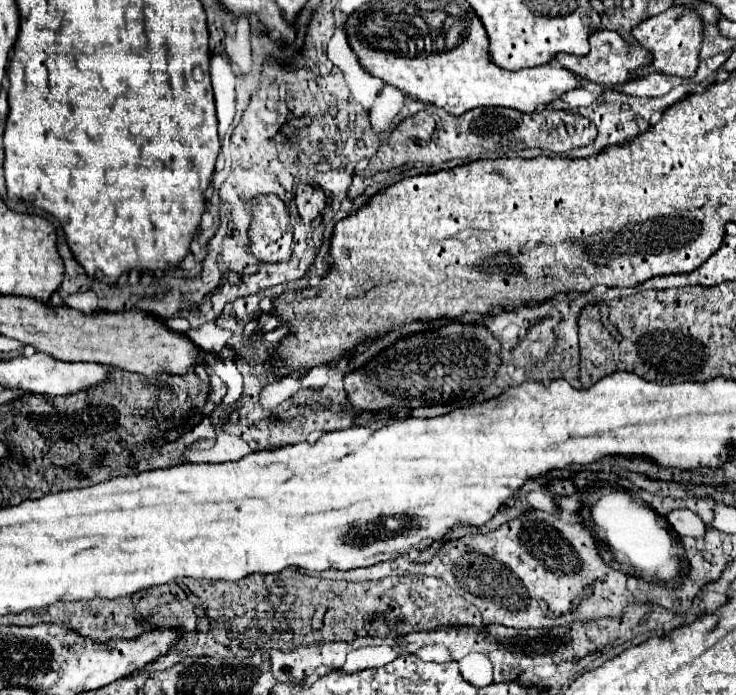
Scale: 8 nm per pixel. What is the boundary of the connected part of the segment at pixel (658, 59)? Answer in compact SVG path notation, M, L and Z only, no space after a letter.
M669 7L667 11L641 21L633 27L633 39L637 45L645 47L651 55L651 69L663 75L677 75L683 79L691 79L699 65L699 47L703 39L703 25L695 11L685 7Z

